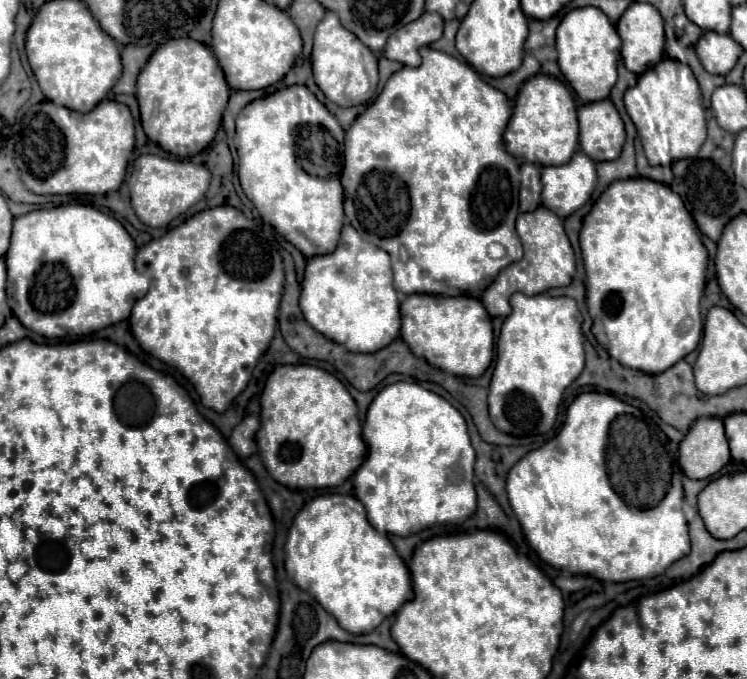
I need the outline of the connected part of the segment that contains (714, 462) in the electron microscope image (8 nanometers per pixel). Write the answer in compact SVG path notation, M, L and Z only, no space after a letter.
M699 418L679 444L679 464L693 480L717 474L731 460L721 418Z

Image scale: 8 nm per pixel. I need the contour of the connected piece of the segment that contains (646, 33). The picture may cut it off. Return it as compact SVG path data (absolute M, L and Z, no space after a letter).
M633 2L617 22L617 32L623 40L621 56L627 70L643 74L663 58L663 18L651 4Z

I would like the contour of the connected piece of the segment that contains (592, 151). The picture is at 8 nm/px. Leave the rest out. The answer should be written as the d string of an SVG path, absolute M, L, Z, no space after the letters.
M599 100L579 108L579 146L595 162L615 160L625 144L625 126L613 102Z

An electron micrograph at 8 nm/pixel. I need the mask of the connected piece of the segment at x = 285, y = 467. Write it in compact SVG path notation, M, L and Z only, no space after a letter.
M307 364L279 366L267 378L257 446L273 480L293 490L339 486L367 456L355 400L333 374Z

